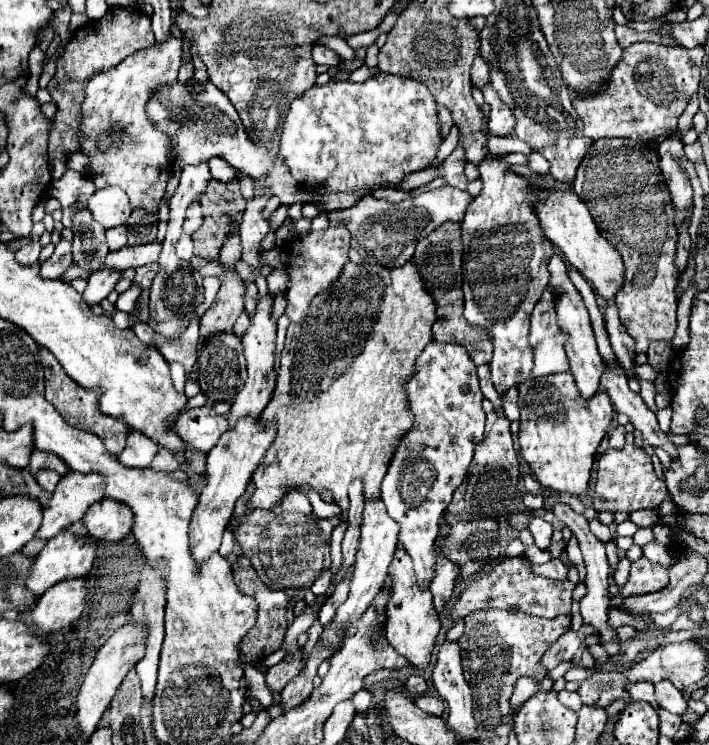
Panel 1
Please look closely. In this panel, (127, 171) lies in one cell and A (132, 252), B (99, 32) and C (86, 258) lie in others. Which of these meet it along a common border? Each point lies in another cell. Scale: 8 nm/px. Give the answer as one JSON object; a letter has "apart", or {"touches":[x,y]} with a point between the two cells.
{"A":"apart","B":{"touches":[91,79]},"C":"apart"}

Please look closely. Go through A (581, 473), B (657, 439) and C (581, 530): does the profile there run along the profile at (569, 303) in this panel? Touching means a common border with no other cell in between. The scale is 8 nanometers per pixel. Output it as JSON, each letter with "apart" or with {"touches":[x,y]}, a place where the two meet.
{"A":{"touches":[579,391]},"B":{"touches":[601,377]},"C":"apart"}

